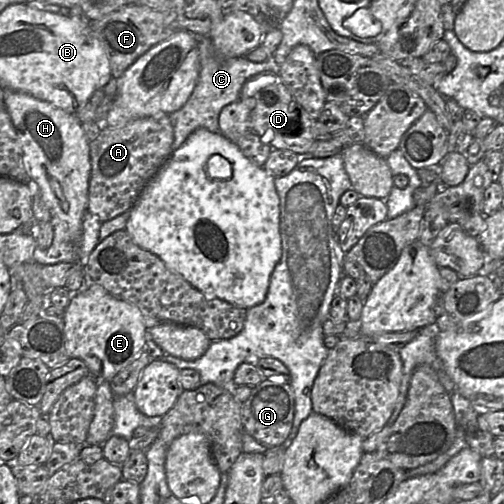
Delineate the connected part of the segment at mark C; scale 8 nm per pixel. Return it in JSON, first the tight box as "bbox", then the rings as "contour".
{"bbox":[169,36,279,152],"contour":[[[194,36],[199,50],[199,78],[185,105],[169,115],[174,132],[173,152],[180,148],[188,136],[198,128],[205,128],[212,133],[219,133],[218,119],[222,108],[239,100],[244,84],[261,73],[278,74],[279,69],[279,65],[272,57],[261,63],[251,62],[245,57],[222,58],[215,53],[209,36]]]}

